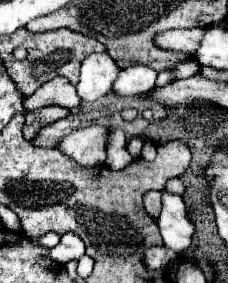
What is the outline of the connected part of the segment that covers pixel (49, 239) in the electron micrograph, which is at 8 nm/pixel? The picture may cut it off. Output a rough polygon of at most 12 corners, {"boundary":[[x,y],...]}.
{"boundary":[[49,232],[39,238],[30,238],[34,244],[52,248],[61,236]]}

